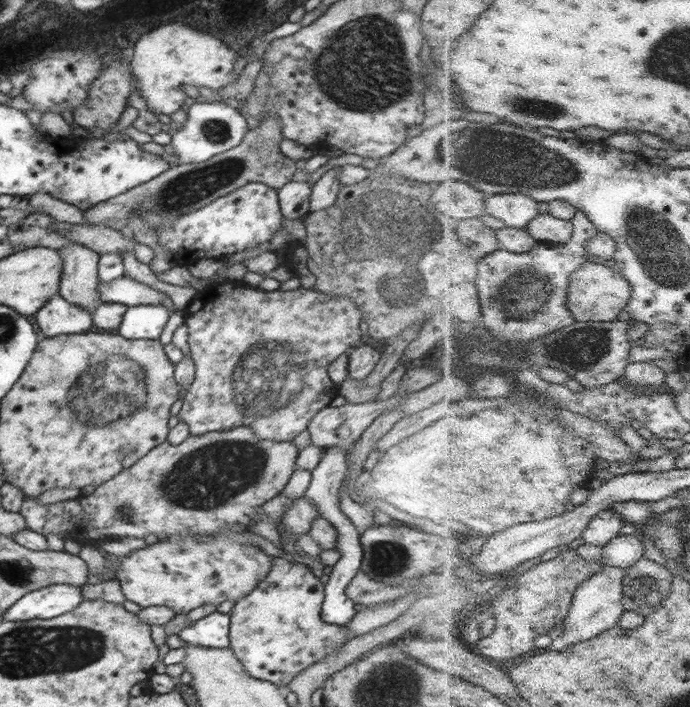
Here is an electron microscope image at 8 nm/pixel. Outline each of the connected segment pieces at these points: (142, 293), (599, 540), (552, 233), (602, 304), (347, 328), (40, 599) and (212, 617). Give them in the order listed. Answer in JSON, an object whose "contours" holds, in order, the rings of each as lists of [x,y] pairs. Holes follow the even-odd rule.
{"contours":[[[[125,275],[112,282],[98,283],[97,291],[104,303],[118,303],[127,307],[140,305],[162,305],[162,299],[168,294],[140,283]]],[[[614,508],[605,510],[593,518],[583,538],[587,544],[604,548],[620,537],[625,523],[626,520]]],[[[542,213],[528,226],[528,230],[540,241],[554,241],[568,243],[575,235],[575,224],[573,220],[558,218],[552,213]]],[[[587,262],[573,274],[569,290],[569,305],[578,321],[617,321],[632,300],[634,287],[626,275],[616,267]]],[[[229,280],[227,286],[210,292],[208,299],[202,300],[202,308],[210,312],[204,320],[195,320],[194,300],[185,309],[184,323],[188,327],[188,346],[195,364],[195,379],[184,395],[179,420],[189,426],[190,435],[227,431],[242,425],[249,426],[261,439],[292,441],[307,429],[314,414],[330,406],[330,402],[339,395],[338,385],[331,381],[327,370],[335,358],[350,352],[352,344],[361,340],[364,327],[362,311],[346,296],[336,296],[313,287],[263,291]],[[260,349],[262,356],[250,356]]],[[[53,584],[22,596],[3,614],[3,621],[51,619],[76,610],[82,600],[82,589],[78,585]]],[[[216,611],[196,622],[190,622],[184,627],[179,638],[193,645],[202,645],[210,648],[228,648],[229,638],[229,614],[220,614]]]]}

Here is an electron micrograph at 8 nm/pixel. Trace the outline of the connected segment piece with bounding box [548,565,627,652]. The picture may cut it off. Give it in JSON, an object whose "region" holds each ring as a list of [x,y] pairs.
{"region":[[[604,565],[601,572],[579,586],[570,610],[570,617],[566,619],[567,629],[564,634],[554,638],[548,650],[564,652],[576,643],[595,639],[603,632],[621,624],[622,617],[626,613],[624,602],[622,602],[622,598],[624,598],[624,578],[626,576],[624,568]]]}

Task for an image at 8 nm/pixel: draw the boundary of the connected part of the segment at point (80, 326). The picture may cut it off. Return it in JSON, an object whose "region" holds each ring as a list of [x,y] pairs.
{"region":[[[57,292],[32,316],[46,337],[58,337],[64,334],[87,333],[92,328],[93,316],[88,309],[68,302]]]}

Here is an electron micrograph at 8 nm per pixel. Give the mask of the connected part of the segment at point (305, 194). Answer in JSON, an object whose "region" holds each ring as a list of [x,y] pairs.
{"region":[[[292,180],[277,190],[281,213],[287,219],[301,220],[309,212],[312,185],[302,180]]]}

